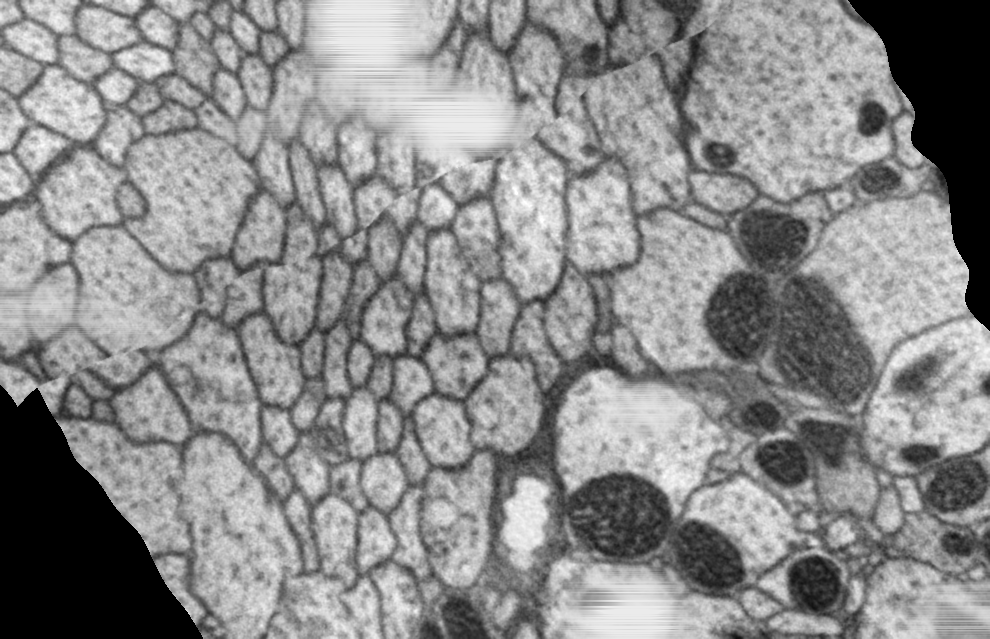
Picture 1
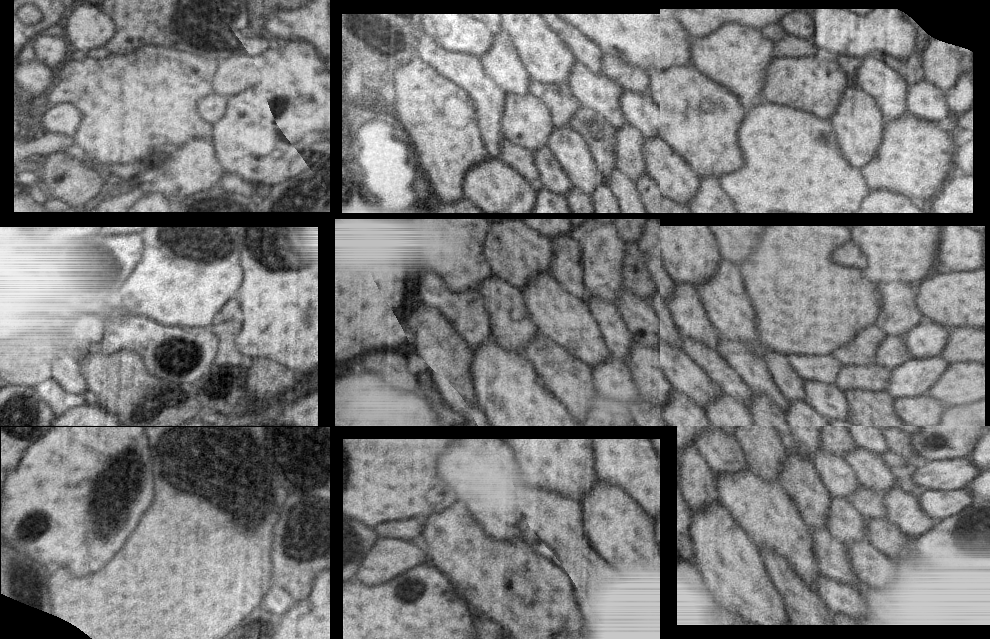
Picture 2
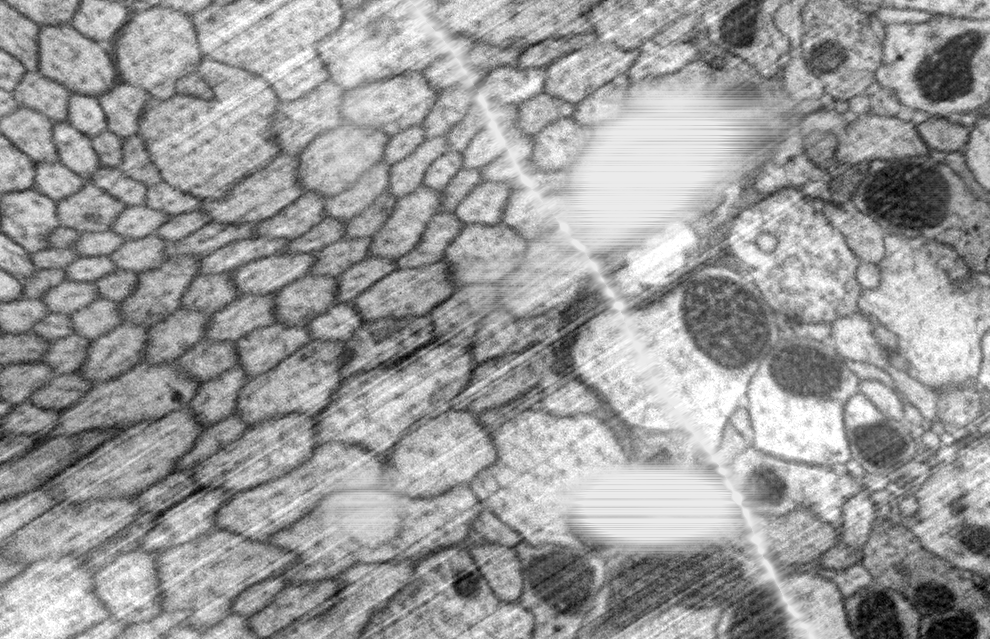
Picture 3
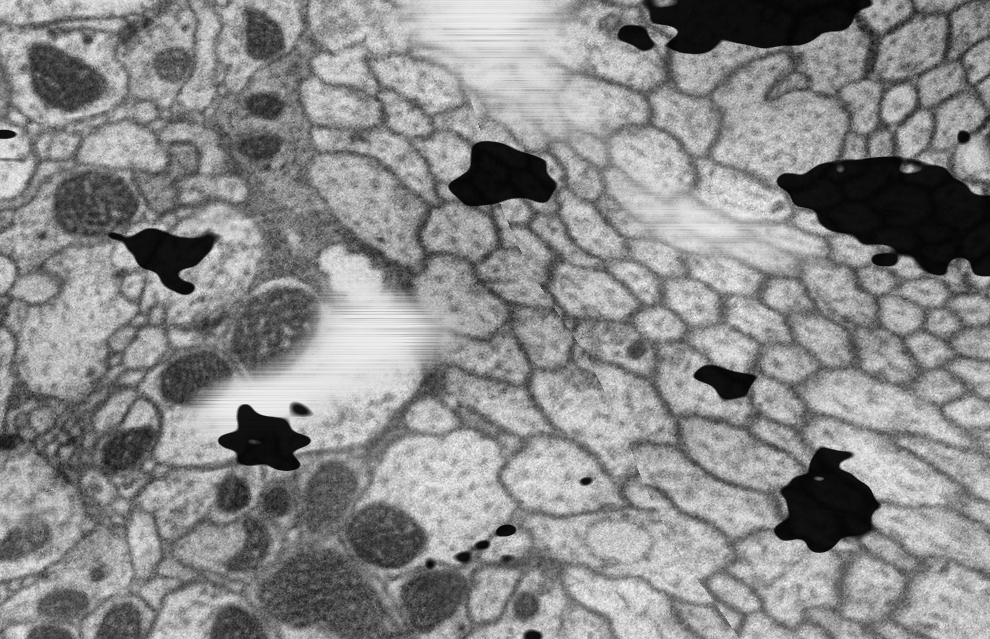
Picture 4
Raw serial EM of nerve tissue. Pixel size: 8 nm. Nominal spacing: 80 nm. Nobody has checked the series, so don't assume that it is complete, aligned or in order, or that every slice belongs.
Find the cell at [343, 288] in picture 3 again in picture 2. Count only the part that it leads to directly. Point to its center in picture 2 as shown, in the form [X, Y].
[615, 334]

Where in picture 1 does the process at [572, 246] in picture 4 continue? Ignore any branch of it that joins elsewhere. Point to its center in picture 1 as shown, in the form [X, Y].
[422, 325]

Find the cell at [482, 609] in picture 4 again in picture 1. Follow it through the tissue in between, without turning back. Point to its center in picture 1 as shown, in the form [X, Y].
[725, 193]

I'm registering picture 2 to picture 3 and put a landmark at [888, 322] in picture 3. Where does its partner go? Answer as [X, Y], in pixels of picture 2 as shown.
[173, 142]

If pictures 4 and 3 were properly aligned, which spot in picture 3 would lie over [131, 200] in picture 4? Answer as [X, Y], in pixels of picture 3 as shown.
[866, 193]

